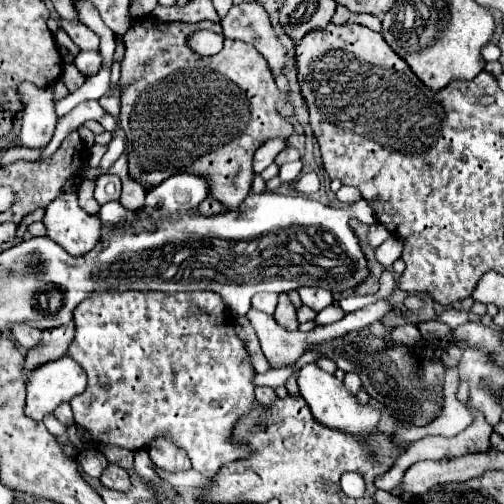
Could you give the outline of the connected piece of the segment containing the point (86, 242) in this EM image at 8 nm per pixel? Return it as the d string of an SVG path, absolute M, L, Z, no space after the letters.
M61 194L61 198L49 204L43 224L47 236L63 246L71 256L87 254L101 238L99 216L87 214L71 194Z

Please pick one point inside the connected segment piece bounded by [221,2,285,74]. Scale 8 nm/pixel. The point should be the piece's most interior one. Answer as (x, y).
(249, 22)

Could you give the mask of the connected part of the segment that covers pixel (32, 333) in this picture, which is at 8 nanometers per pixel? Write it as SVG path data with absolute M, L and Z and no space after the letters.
M13 326L13 328L11 328L11 334L13 334L13 338L15 338L21 346L25 346L27 350L31 350L31 348L35 348L35 346L41 342L43 330L31 328L31 326Z

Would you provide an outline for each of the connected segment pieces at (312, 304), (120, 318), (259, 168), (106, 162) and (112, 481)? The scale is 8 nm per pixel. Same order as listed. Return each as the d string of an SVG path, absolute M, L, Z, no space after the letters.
M299 288L297 292L301 296L301 302L305 306L309 306L311 310L315 310L315 312L321 312L323 308L333 304L333 294L329 294L327 290L321 290L321 288Z
M129 290L129 292L91 292L89 298L85 298L81 304L77 304L77 308L73 312L73 320L75 320L75 340L69 346L67 354L83 366L83 370L87 372L89 384L81 396L73 398L71 408L75 414L75 424L91 436L93 444L119 446L119 448L135 452L135 450L149 446L157 438L169 438L177 448L187 452L187 456L189 456L193 468L197 468L197 472L209 474L209 476L217 474L217 470L221 470L225 464L231 464L235 460L241 460L241 458L247 458L253 454L253 448L249 444L241 444L241 442L233 440L233 432L235 432L235 424L243 416L247 416L255 406L253 378L257 372L251 364L251 356L249 356L247 348L243 346L243 340L235 332L235 322L229 316L225 302L219 294L215 294L215 292L167 294L167 292L133 292L133 290Z
M275 138L275 140L271 140L271 142L265 142L265 144L255 152L253 170L255 170L257 174L263 172L263 170L275 160L275 156L277 156L285 146L287 146L287 142L285 142L285 140L279 140L279 138Z
M115 136L109 144L107 144L107 152L105 152L105 156L101 158L100 167L103 169L109 169L113 162L117 162L117 158L121 156L121 152L123 152L123 138L119 138L119 136Z
M107 466L105 472L103 472L103 476L101 476L101 482L107 488L119 490L119 492L129 492L133 488L129 472L125 468L121 468L121 466Z

